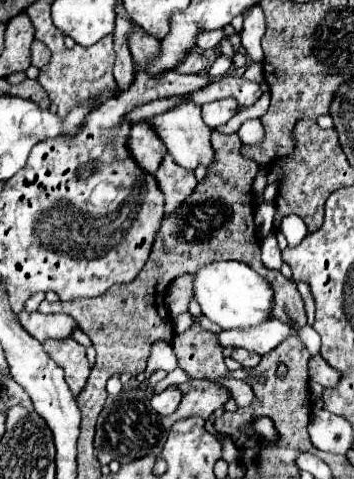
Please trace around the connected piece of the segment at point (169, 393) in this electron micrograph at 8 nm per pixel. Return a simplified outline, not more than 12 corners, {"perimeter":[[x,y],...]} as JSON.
{"perimeter":[[177,387],[153,395],[151,405],[161,415],[179,407],[183,393]]}

